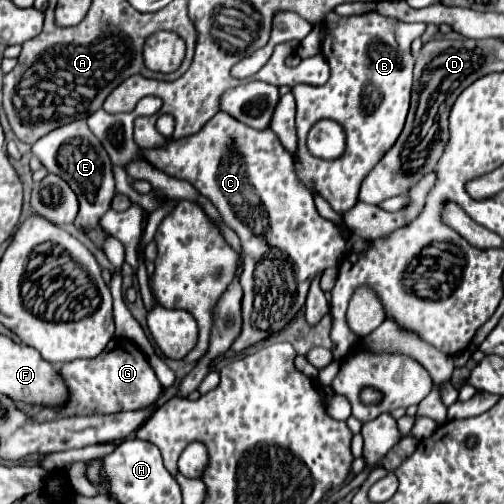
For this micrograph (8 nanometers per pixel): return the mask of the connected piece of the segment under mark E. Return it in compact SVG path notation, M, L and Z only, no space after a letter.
M69 122L61 128L55 128L47 136L43 136L35 146L33 154L41 160L41 164L51 172L61 176L79 196L79 214L75 218L75 226L81 232L89 232L99 228L99 218L111 208L111 200L115 192L113 180L113 164L103 148L103 144L93 136L85 122Z

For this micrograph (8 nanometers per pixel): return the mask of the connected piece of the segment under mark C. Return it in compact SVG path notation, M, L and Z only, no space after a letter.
M219 112L197 134L185 138L172 138L174 120L169 114L159 116L156 128L166 137L167 142L159 148L145 148L145 160L169 176L189 180L203 196L207 196L217 206L225 224L233 228L241 238L245 258L245 270L241 274L243 332L231 346L233 352L241 352L269 338L273 332L283 330L295 318L295 314L305 306L307 290L313 276L325 268L339 264L345 254L347 240L333 222L323 220L319 216L313 202L313 194L309 192L309 188L305 188L305 184L301 184L301 180L297 180L297 174L293 172L291 154L283 148L283 144L269 128L249 128L247 124L241 124L225 112Z

